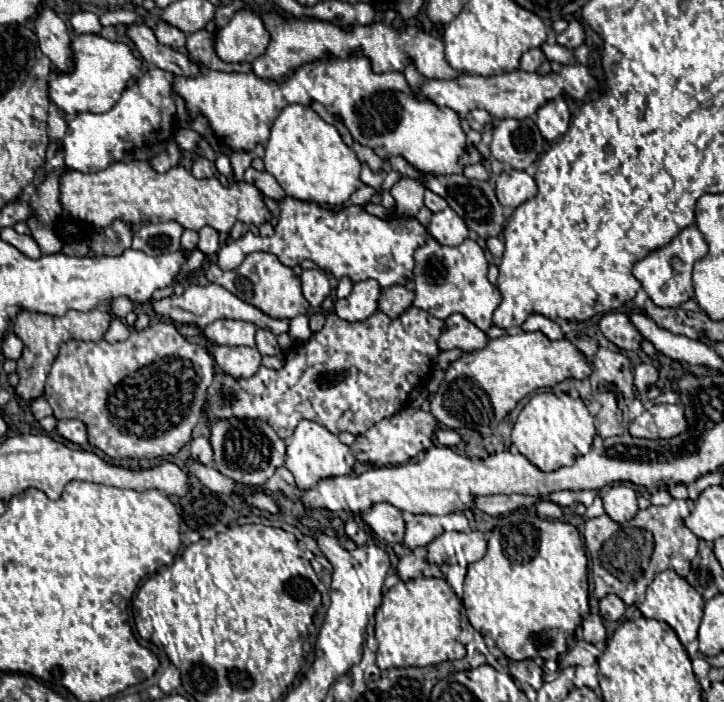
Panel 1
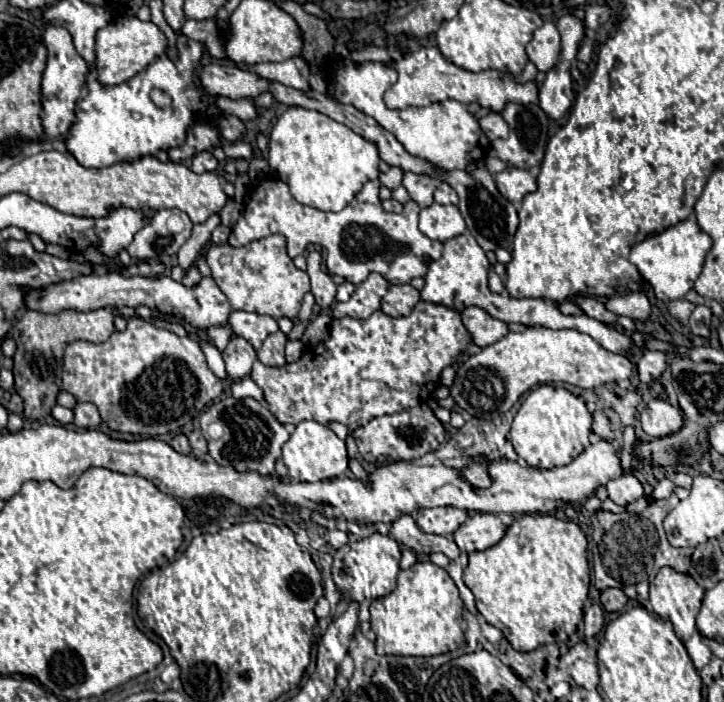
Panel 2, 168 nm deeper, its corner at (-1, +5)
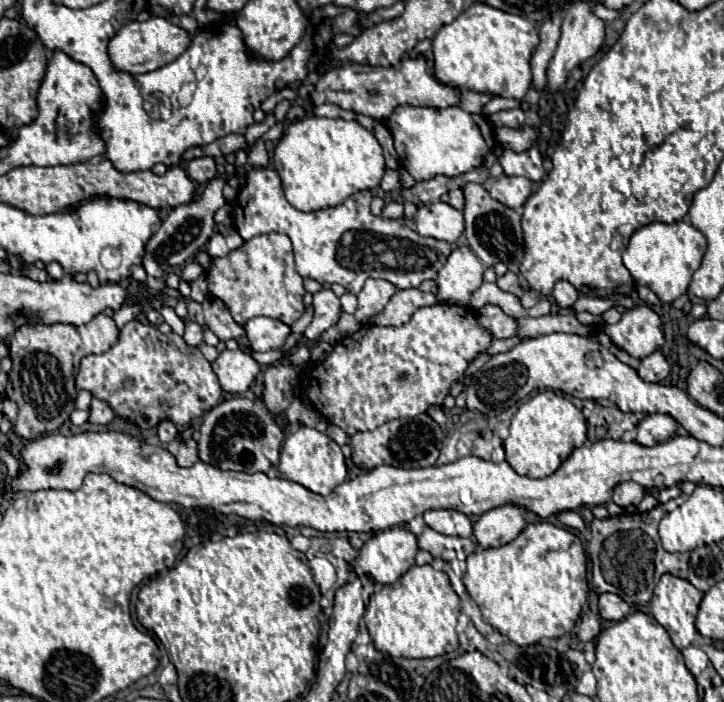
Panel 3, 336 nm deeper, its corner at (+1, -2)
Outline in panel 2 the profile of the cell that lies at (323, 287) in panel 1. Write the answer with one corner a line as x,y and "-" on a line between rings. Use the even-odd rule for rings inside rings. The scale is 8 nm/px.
311,252
307,256
307,274
311,278
311,292
315,296
315,302
321,308
329,308
335,302
335,292
337,286
335,282
329,278
327,272
323,272
321,268
321,256
319,252

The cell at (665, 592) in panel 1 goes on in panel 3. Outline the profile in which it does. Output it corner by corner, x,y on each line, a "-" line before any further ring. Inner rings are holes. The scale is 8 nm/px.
665,573
651,599
651,615
669,631
677,649
685,649
697,637
695,615
703,593
695,589
687,579

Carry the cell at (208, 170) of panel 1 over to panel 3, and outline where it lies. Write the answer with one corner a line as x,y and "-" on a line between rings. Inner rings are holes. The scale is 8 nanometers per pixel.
199,157
199,159
189,161
187,173
189,173
189,177
191,177
193,181
197,181
197,183
207,183
207,181
211,181
211,179
217,175
213,157

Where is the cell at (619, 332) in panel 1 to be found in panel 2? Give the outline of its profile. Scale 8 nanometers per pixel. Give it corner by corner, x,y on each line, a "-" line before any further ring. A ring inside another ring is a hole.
583,296
583,298
577,298
577,304
579,304
579,308
581,308
587,316
591,316
591,318
603,322
603,324
617,324
617,314
611,312
611,310
607,310
603,302
597,302
595,298

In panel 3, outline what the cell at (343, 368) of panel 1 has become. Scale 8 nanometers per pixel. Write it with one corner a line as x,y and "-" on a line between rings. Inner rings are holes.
445,303
423,307
401,327
373,325
339,341
325,361
313,363
305,399
347,435
373,431
385,421
415,417
431,405
441,407
473,359
487,351
491,339
493,335
467,307

